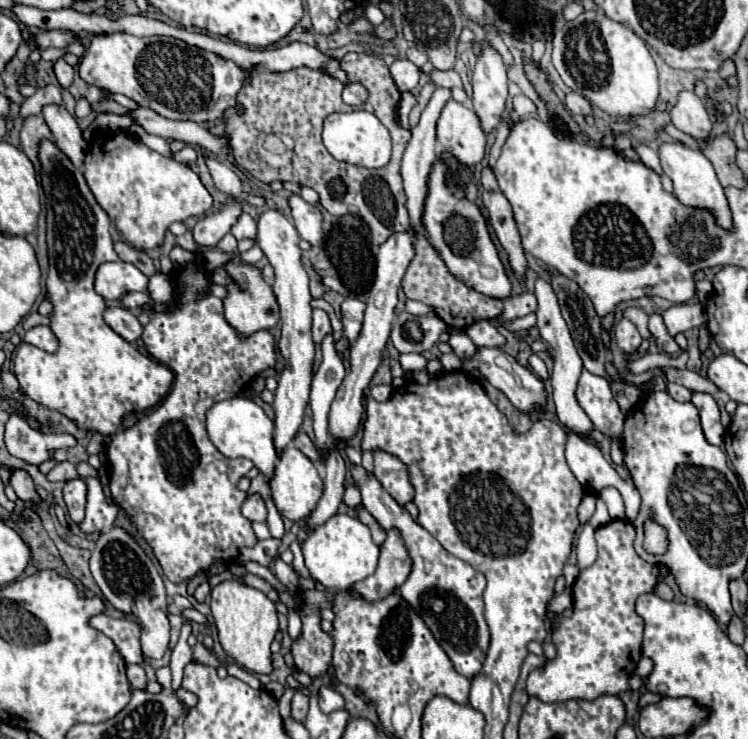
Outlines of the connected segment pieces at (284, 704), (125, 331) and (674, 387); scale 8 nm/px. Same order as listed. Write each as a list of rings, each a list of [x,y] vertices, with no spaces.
[[[286,685],[286,691],[284,691],[282,697],[278,699],[278,703],[280,703],[280,715],[282,715],[284,719],[290,717],[290,699],[292,699],[292,695],[294,695],[294,689]]]
[[[114,305],[114,307],[108,307],[104,311],[104,321],[120,335],[124,337],[128,343],[134,343],[140,335],[142,335],[142,325],[140,321],[124,307],[120,305]]]
[[[668,383],[668,395],[676,401],[690,401],[690,389],[686,389],[678,383]]]

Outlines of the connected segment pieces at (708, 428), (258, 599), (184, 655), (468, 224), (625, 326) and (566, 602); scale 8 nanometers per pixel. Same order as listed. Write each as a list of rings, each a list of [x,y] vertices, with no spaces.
[[[692,391],[692,403],[698,405],[700,413],[702,413],[702,429],[706,435],[706,441],[710,445],[716,447],[724,447],[722,435],[724,435],[724,427],[720,423],[720,411],[718,405],[714,401],[714,397],[710,393],[700,393],[700,391]]]
[[[228,579],[212,589],[210,607],[212,617],[216,621],[220,645],[226,651],[226,655],[250,671],[270,673],[272,671],[270,643],[274,641],[274,635],[278,631],[276,605],[262,591],[246,583],[240,583],[238,579]]]
[[[185,621],[181,628],[179,640],[171,653],[169,668],[172,674],[172,688],[174,690],[181,687],[184,667],[193,660],[192,648],[188,644],[191,632],[190,622]]]
[[[436,159],[428,175],[428,195],[422,211],[422,227],[428,235],[428,241],[444,259],[448,271],[464,285],[476,289],[478,293],[486,293],[488,297],[506,299],[512,291],[512,285],[504,263],[500,261],[498,249],[492,243],[488,223],[484,223],[486,219],[480,207],[466,199],[466,187],[452,183],[448,165],[442,163],[442,159]]]
[[[620,319],[620,321],[616,323],[616,327],[614,327],[614,337],[616,337],[618,347],[620,347],[624,353],[628,353],[628,355],[636,353],[638,347],[640,347],[640,343],[642,343],[642,337],[640,337],[636,325],[634,325],[632,321],[628,321],[628,319]]]
[[[564,589],[560,595],[554,595],[552,601],[550,601],[550,609],[552,613],[562,613],[564,609],[570,609],[572,607],[572,591],[570,589]]]

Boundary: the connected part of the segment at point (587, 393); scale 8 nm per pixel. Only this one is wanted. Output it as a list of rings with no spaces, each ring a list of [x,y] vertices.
[[[584,371],[578,381],[576,399],[596,429],[612,439],[620,437],[622,421],[626,419],[626,415],[618,409],[618,403],[614,401],[606,379]]]

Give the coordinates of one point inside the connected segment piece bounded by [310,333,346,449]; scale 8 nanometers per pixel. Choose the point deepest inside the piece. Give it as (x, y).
(327, 379)

